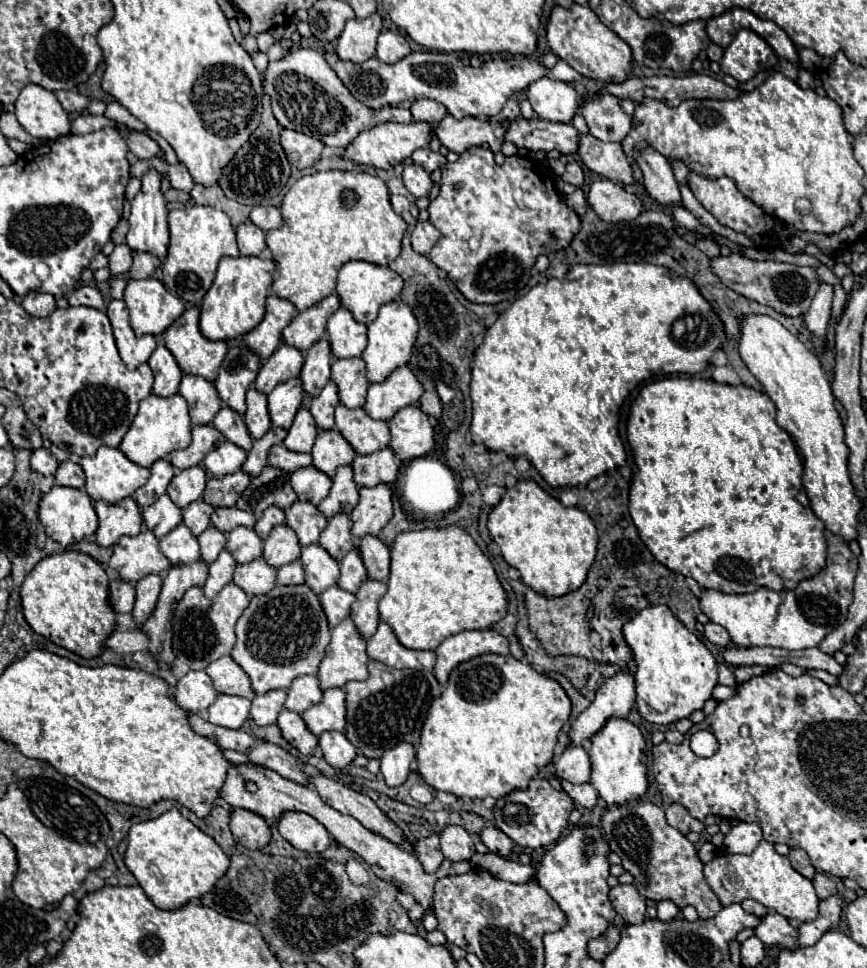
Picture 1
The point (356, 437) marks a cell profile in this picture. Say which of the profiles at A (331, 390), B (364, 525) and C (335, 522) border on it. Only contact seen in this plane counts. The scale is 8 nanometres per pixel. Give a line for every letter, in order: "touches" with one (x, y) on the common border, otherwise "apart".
A: touches (334, 415)
B: apart
C: apart

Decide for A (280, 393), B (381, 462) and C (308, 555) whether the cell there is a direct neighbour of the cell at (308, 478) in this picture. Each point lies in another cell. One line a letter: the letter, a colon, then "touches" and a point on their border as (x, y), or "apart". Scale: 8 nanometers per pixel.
A: apart
B: apart
C: apart

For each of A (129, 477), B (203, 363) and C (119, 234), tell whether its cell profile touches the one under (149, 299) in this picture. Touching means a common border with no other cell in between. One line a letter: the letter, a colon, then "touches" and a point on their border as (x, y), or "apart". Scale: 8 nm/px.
A: apart
B: touches (172, 322)
C: apart

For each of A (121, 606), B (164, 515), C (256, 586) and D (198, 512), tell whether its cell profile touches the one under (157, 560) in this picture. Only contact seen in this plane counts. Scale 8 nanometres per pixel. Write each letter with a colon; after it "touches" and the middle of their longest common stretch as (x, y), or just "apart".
A: touches (126, 580)
B: touches (152, 531)
C: apart
D: apart

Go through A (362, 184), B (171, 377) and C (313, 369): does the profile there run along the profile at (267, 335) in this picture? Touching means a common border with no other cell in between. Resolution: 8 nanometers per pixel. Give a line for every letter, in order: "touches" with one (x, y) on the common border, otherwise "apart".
A: touches (286, 299)
B: apart
C: apart

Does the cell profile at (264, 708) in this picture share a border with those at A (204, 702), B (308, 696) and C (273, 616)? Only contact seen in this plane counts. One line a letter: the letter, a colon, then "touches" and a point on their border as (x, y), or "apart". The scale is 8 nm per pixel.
A: apart
B: touches (285, 699)
C: touches (271, 690)

